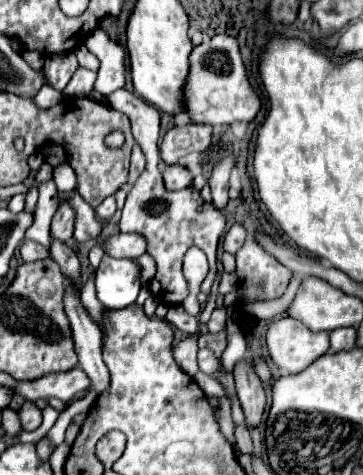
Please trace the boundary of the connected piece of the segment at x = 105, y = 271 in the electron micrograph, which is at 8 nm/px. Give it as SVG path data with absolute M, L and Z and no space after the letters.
M105 256L95 272L97 300L107 310L121 310L135 302L141 282L139 268L133 260L115 260Z

